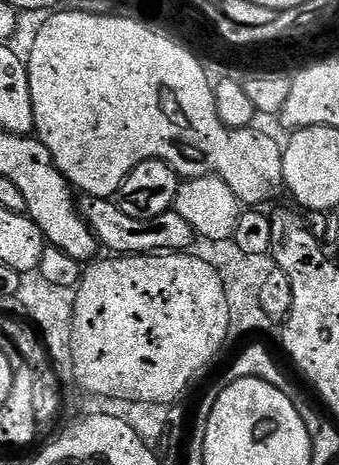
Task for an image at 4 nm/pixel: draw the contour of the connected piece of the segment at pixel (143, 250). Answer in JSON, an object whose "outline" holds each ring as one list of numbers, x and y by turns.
{"outline":[[81,196,78,201,80,213,84,216,84,222,92,228,97,242,104,245,112,255,163,255,169,251,188,251,193,248,197,240,196,233,174,211,158,215,154,219,130,219,126,211,120,209,115,200,107,197]]}

